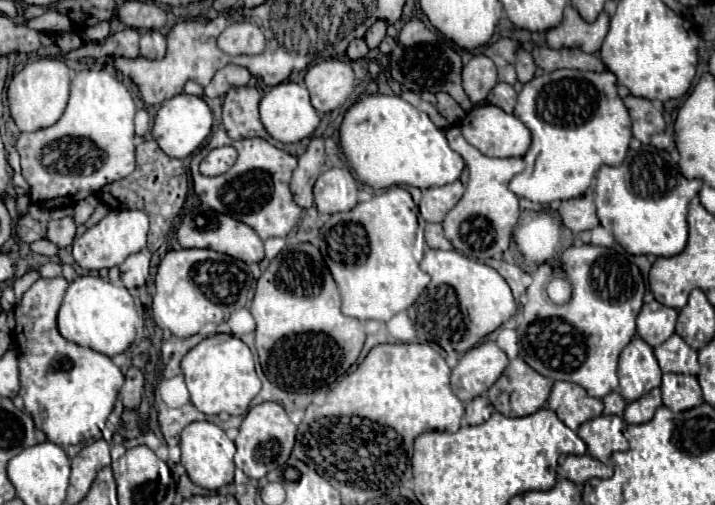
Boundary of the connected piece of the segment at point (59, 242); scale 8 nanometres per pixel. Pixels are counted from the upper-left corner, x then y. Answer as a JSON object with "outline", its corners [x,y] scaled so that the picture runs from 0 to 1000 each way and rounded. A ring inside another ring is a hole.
{"outline":[[[90,428],[87,436],[70,436],[67,448],[67,475],[78,487],[98,487],[106,463],[106,444],[101,428]]]}

